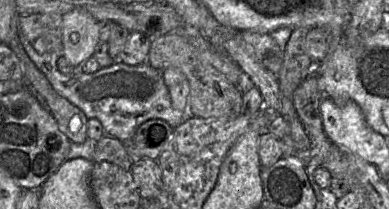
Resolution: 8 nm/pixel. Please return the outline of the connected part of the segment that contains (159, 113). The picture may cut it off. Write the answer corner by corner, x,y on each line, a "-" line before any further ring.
20,30
19,37
26,55
46,76
56,93
78,107
88,119
99,120
108,136
122,142
132,142
138,126
147,120
164,120
171,127
176,128
189,117
193,117
188,112
172,107
171,97
162,76
163,70
153,68
148,62
139,65
113,63
92,74
82,73
78,69
73,74
65,75
57,67
62,51
40,54

